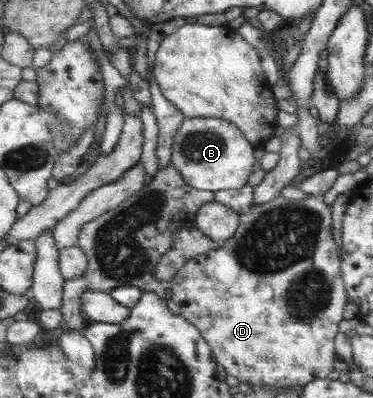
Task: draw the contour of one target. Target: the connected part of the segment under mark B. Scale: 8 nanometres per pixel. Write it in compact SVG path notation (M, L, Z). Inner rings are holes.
M187 117L172 146L172 164L187 184L199 190L240 189L255 170L255 149L236 123L221 118Z

